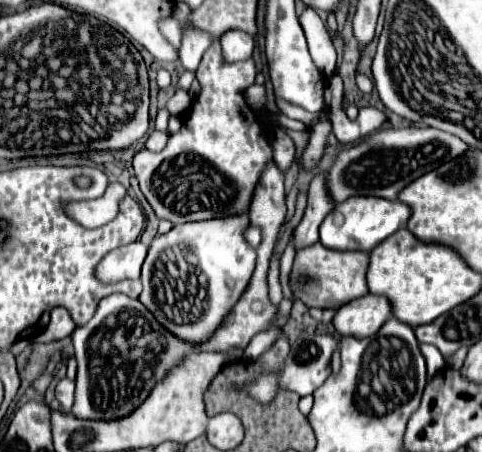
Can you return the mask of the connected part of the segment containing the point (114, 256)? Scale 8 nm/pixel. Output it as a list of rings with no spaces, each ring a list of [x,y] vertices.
[[[139,240],[135,244],[121,246],[109,252],[97,266],[97,276],[103,282],[117,282],[123,278],[139,278],[143,260],[147,256],[147,246]]]

